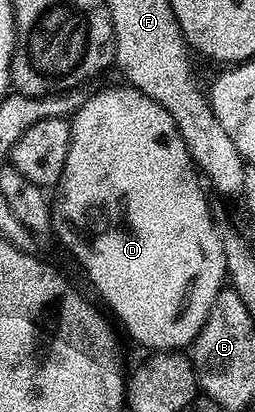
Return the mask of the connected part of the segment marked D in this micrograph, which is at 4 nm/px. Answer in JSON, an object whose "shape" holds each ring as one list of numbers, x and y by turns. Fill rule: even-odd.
{"shape":[[121,86,106,87,103,91,96,92,91,99,90,96,83,98,81,107,74,112,69,120,68,161,64,161,64,173,56,188,58,200,53,200,52,203,52,231,55,236,58,234,59,241,78,258,78,263,86,270,91,285,98,290,99,297,110,306,109,314,115,320,118,318,126,326,127,333,140,346,150,347,146,349,151,352,186,349,193,344,194,338,200,333,200,329,208,317,208,309,212,309,212,301,216,301,216,297,227,282,220,227,219,224,214,224,214,219,210,216,210,207,206,204,205,193,202,192,203,180,176,129,176,121,172,121,168,109,164,109,159,103,152,101,152,97,148,97,137,87]]}

